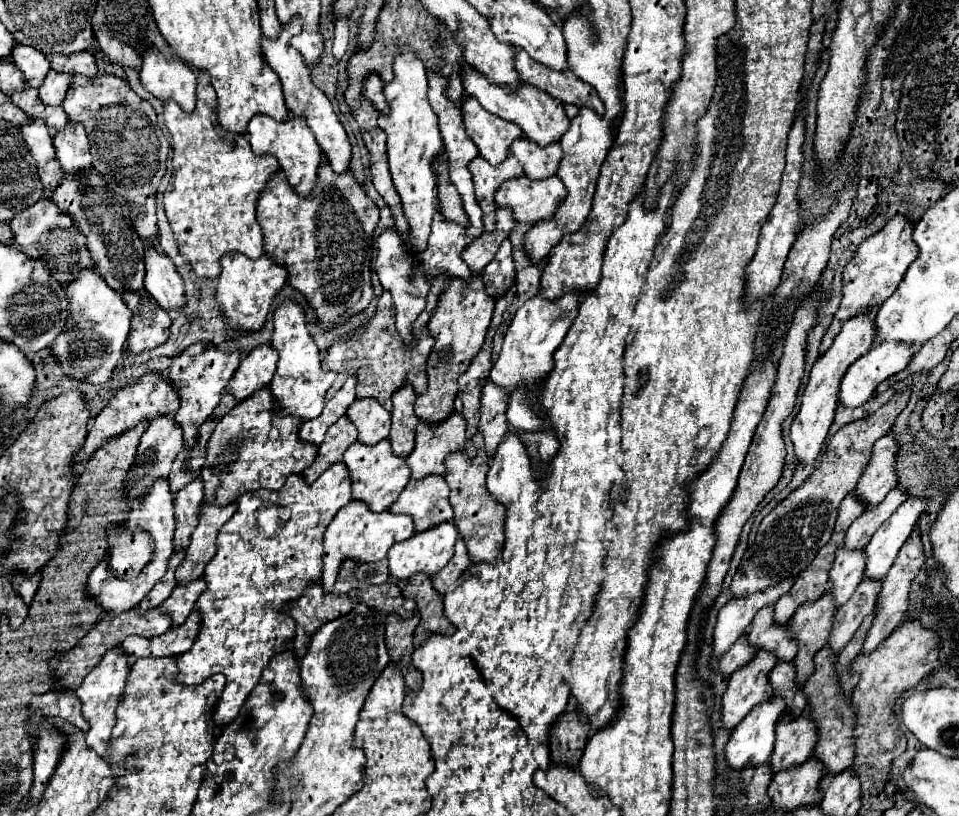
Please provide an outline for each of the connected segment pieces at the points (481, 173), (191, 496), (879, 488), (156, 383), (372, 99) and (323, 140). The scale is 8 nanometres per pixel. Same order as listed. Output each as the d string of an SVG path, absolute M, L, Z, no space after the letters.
M509 155L509 159L505 159L505 163L501 163L501 167L493 167L493 165L485 163L485 159L475 157L469 163L469 171L473 175L477 203L483 209L485 229L493 231L495 229L495 211L497 211L495 193L503 181L521 177L523 167L521 167L521 163L517 163L517 159L513 155Z
M195 479L185 489L175 493L175 551L187 549L193 529L197 527L197 515L199 507L203 503L203 483L201 479Z
M887 433L875 443L871 461L857 483L857 495L859 499L865 499L867 509L879 505L885 499L885 495L897 485L897 473L895 473L897 455L899 455L899 443L895 439L895 433Z
M153 373L145 375L135 385L123 387L121 391L117 391L117 395L109 401L109 405L95 417L83 449L75 455L75 463L89 461L93 457L93 453L97 449L101 449L107 441L123 435L125 431L137 427L139 423L153 421L155 417L163 417L163 415L173 415L177 409L179 409L179 399L177 399L177 391L173 391L171 383L163 375L153 375Z
M371 75L369 77L371 83L369 85L363 85L363 95L369 103L373 103L373 107L379 111L379 113L387 113L389 107L387 107L387 101L383 97L383 81L377 77L377 75Z
M291 19L291 23L283 25L283 31L281 31L281 35L277 39L263 39L261 41L263 55L265 55L265 61L269 63L269 67L281 79L283 93L285 93L285 103L287 103L289 111L293 115L305 117L305 121L307 121L309 129L315 133L317 143L323 149L323 155L327 157L331 169L337 171L337 173L345 173L349 169L349 161L351 161L351 143L349 143L349 137L347 137L343 125L339 123L339 119L337 119L337 115L333 111L329 99L313 85L309 69L303 63L303 55L295 47L291 47L291 43L289 43L291 37L295 37L299 33L301 33L301 21Z

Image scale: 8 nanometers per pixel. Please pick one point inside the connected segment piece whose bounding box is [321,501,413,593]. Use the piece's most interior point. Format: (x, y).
(357, 533)

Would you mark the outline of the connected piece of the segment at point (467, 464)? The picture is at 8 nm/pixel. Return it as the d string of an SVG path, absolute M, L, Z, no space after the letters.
M479 433L473 437L473 443L479 447L475 459L469 459L465 453L455 453L445 459L445 465L447 465L445 481L451 489L449 501L451 501L451 507L455 509L455 527L467 545L469 559L473 563L493 565L501 559L501 551L503 551L503 543L505 543L505 535L503 535L505 509L487 491L485 475L489 471L489 457L485 453L483 439Z

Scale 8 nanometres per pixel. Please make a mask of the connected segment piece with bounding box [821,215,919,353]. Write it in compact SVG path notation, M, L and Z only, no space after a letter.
M895 215L879 233L871 235L869 239L865 239L859 245L853 259L849 261L849 265L843 271L843 299L833 317L831 327L827 329L827 333L823 337L821 353L825 353L825 349L833 343L835 335L841 331L841 327L847 319L851 319L853 315L861 313L867 307L877 307L877 305L885 303L885 299L889 299L889 295L893 295L893 291L901 283L909 265L917 259L917 255L919 255L919 247L913 241L913 223L905 215Z

